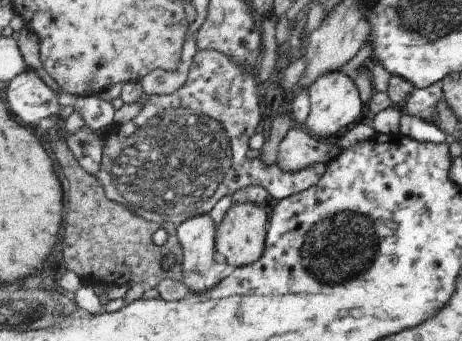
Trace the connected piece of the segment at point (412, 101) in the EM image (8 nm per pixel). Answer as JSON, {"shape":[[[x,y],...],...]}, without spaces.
{"shape":[[[433,84],[429,88],[415,88],[407,98],[405,98],[405,104],[403,104],[403,114],[407,116],[413,116],[413,118],[419,118],[423,122],[431,122],[431,118],[435,116],[437,112],[437,102],[443,98],[443,90],[439,88],[439,84]]]}

